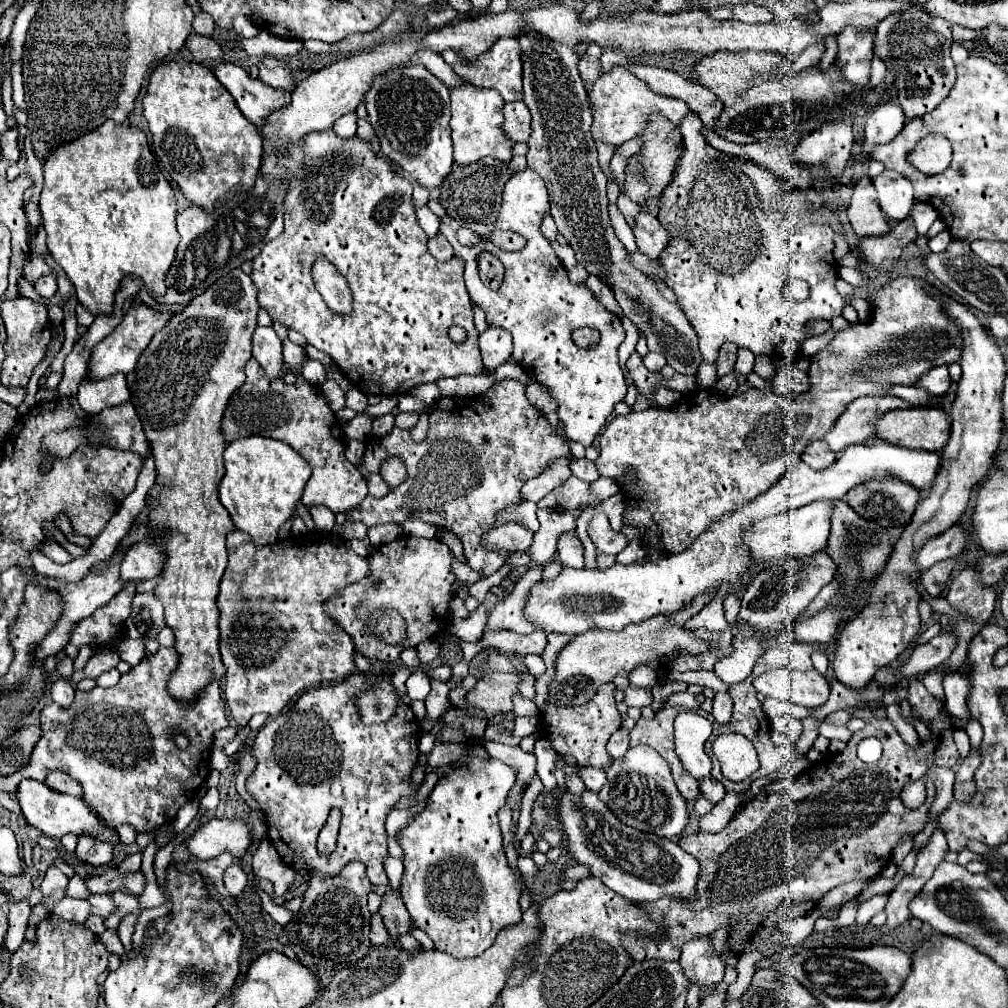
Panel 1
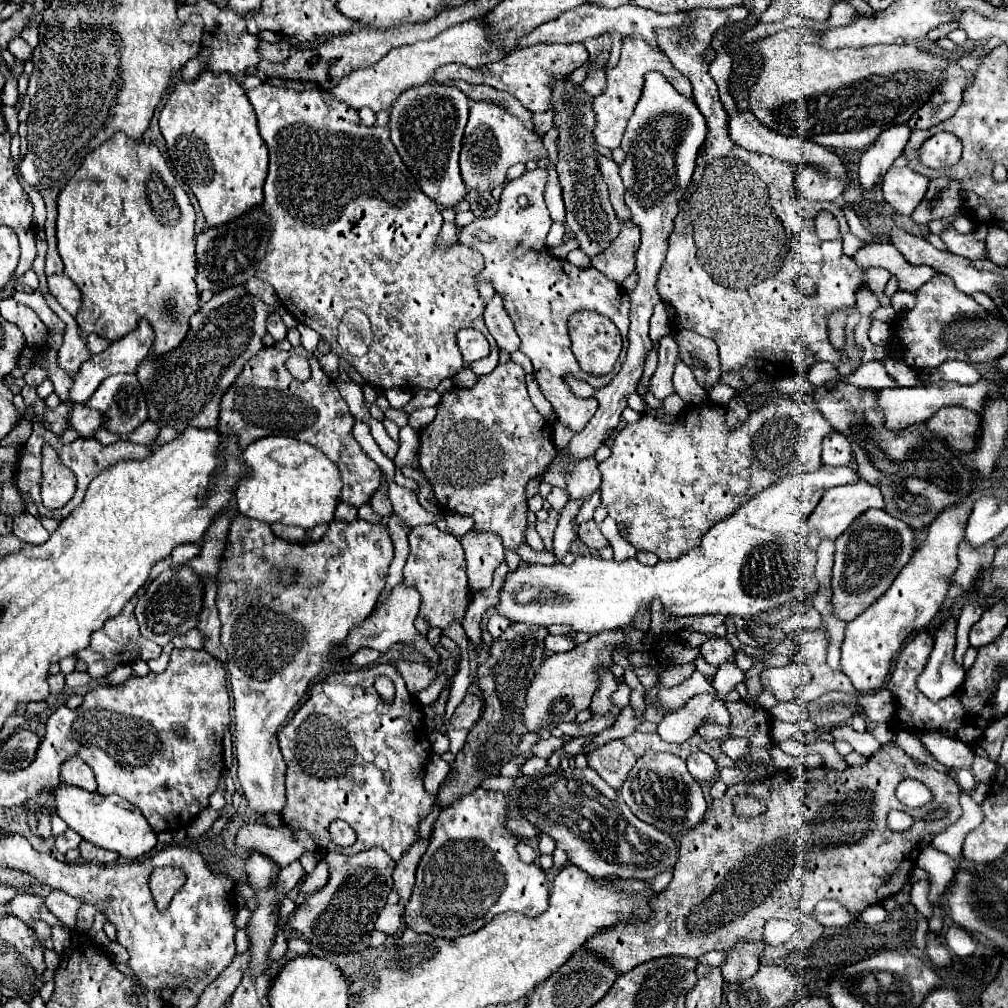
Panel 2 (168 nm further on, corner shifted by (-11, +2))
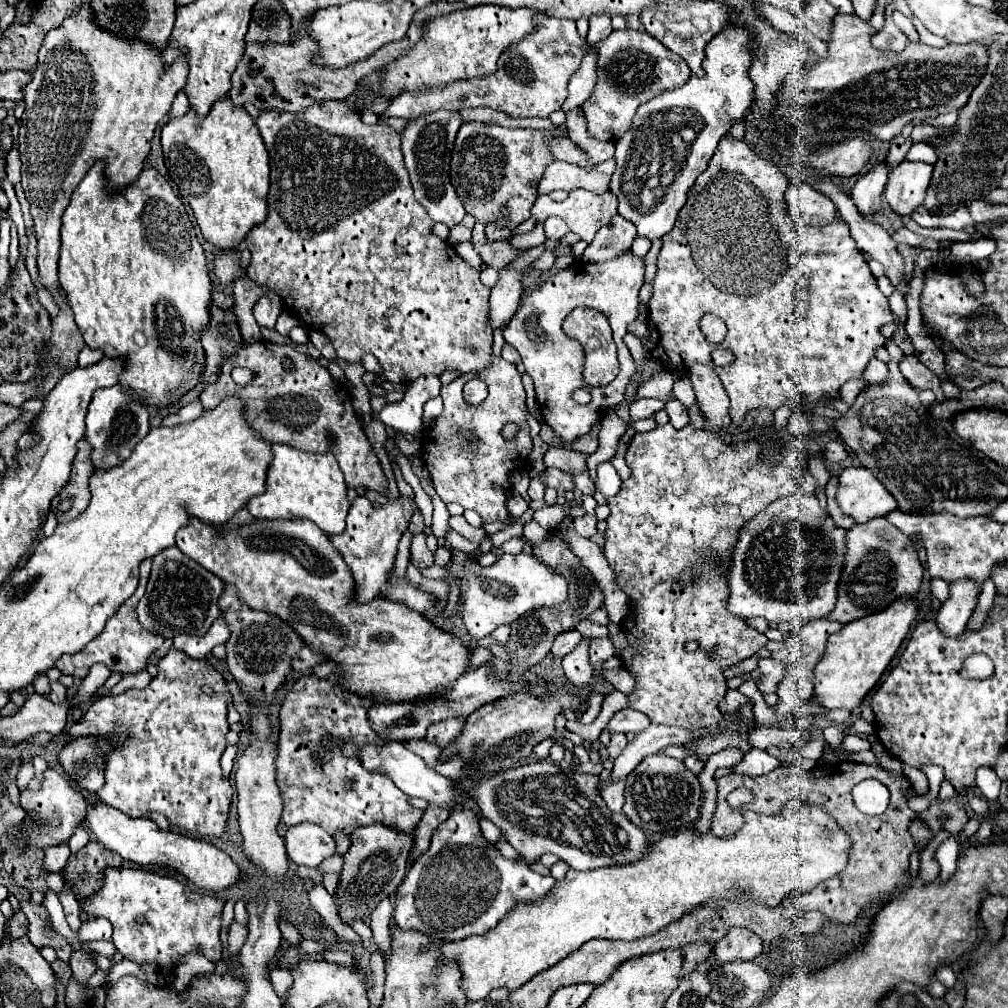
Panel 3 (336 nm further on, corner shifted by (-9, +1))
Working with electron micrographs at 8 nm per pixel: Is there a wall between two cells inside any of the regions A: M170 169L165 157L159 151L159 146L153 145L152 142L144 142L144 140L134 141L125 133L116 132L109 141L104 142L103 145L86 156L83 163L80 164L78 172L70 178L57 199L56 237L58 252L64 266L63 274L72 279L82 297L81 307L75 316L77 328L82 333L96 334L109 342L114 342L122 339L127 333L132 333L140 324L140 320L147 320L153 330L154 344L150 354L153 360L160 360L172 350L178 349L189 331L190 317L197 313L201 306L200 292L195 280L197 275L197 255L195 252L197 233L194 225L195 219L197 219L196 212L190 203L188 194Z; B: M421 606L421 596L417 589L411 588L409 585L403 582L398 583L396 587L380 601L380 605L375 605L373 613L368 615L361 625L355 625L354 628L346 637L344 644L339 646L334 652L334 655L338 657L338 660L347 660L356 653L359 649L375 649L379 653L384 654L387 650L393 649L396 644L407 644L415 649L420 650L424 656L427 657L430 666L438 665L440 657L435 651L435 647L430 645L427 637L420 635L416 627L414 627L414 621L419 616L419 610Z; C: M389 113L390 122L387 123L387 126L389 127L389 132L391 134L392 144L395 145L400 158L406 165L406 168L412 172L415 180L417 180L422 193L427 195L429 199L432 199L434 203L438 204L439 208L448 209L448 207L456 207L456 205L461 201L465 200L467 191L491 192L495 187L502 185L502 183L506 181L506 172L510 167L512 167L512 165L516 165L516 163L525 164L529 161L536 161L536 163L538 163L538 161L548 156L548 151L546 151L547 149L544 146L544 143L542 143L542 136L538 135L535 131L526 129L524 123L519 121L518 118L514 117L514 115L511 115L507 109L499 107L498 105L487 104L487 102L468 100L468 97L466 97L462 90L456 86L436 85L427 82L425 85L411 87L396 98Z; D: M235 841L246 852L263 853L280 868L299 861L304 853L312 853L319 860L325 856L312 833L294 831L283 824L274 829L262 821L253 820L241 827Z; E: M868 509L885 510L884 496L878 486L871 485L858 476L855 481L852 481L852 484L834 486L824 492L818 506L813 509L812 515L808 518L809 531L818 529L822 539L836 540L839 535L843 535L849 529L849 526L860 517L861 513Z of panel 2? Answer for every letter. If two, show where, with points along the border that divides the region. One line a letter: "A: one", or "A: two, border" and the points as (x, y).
A: one
B: one
C: two, border (469, 100), (468, 118), (463, 130), (458, 154), (459, 172), (467, 190)
D: one
E: one

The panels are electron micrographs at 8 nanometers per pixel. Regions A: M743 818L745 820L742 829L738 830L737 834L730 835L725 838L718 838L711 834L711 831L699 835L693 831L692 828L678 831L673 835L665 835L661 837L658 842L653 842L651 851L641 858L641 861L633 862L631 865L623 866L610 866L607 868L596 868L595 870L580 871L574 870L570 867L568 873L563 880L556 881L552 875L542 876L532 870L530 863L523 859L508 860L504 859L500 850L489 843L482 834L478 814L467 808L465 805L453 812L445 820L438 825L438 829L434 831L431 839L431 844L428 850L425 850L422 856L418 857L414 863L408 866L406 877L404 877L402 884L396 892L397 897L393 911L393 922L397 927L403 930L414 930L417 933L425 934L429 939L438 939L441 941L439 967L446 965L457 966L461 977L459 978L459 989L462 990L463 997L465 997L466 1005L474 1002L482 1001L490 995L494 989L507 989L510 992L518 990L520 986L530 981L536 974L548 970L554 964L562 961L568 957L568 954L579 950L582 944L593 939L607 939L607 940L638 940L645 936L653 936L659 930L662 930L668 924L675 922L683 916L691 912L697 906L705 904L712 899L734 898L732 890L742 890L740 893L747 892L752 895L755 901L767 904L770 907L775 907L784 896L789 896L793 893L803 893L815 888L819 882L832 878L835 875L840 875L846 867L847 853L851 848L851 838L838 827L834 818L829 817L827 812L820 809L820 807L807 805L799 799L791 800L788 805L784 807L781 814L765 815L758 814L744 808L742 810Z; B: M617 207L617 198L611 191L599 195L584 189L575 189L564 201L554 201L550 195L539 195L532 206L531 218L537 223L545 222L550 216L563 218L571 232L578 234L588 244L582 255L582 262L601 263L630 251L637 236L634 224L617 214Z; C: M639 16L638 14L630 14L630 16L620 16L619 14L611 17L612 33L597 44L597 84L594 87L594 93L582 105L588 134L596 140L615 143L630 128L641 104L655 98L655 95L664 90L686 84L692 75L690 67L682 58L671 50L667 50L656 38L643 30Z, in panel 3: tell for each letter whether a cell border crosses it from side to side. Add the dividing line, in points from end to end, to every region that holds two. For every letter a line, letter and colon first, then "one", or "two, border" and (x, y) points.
A: two, border (557, 881), (540, 900), (518, 903), (494, 927), (484, 933), (442, 942)
B: two, border (616, 214), (594, 234), (589, 244)
C: two, border (641, 28), (620, 28), (613, 31)

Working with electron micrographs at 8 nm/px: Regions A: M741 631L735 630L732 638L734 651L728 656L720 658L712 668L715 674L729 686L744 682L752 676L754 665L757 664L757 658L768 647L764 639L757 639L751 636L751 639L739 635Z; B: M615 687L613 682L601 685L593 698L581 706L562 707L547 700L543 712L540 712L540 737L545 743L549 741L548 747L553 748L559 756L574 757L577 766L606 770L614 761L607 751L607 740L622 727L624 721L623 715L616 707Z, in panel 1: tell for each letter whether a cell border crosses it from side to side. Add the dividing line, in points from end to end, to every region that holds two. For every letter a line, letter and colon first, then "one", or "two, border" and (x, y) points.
A: one
B: one

